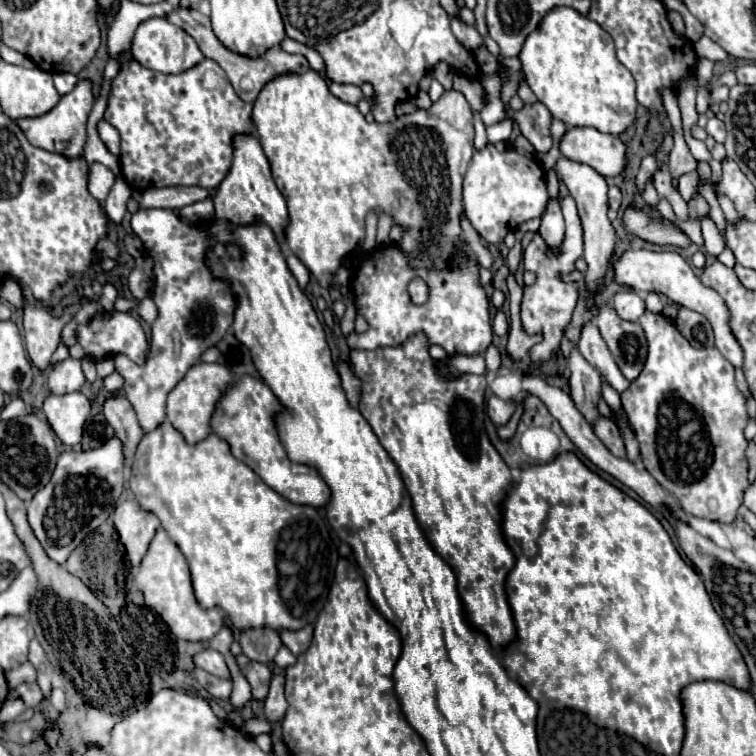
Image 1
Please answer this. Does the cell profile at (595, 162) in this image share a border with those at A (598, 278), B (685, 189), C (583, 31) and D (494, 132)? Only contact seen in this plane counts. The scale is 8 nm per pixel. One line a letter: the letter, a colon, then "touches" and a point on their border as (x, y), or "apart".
A: touches (585, 164)
B: apart
C: touches (593, 128)
D: apart

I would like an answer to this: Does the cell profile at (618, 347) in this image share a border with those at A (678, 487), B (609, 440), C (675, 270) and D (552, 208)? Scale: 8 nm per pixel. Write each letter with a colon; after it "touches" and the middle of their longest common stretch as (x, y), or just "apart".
A: touches (646, 352)
B: apart
C: apart
D: apart

